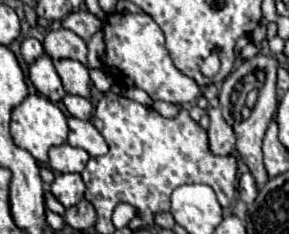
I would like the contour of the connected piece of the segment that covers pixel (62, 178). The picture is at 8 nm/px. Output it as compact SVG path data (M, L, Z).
M56 174L50 190L58 202L64 204L64 208L70 208L84 198L84 182L80 174Z

